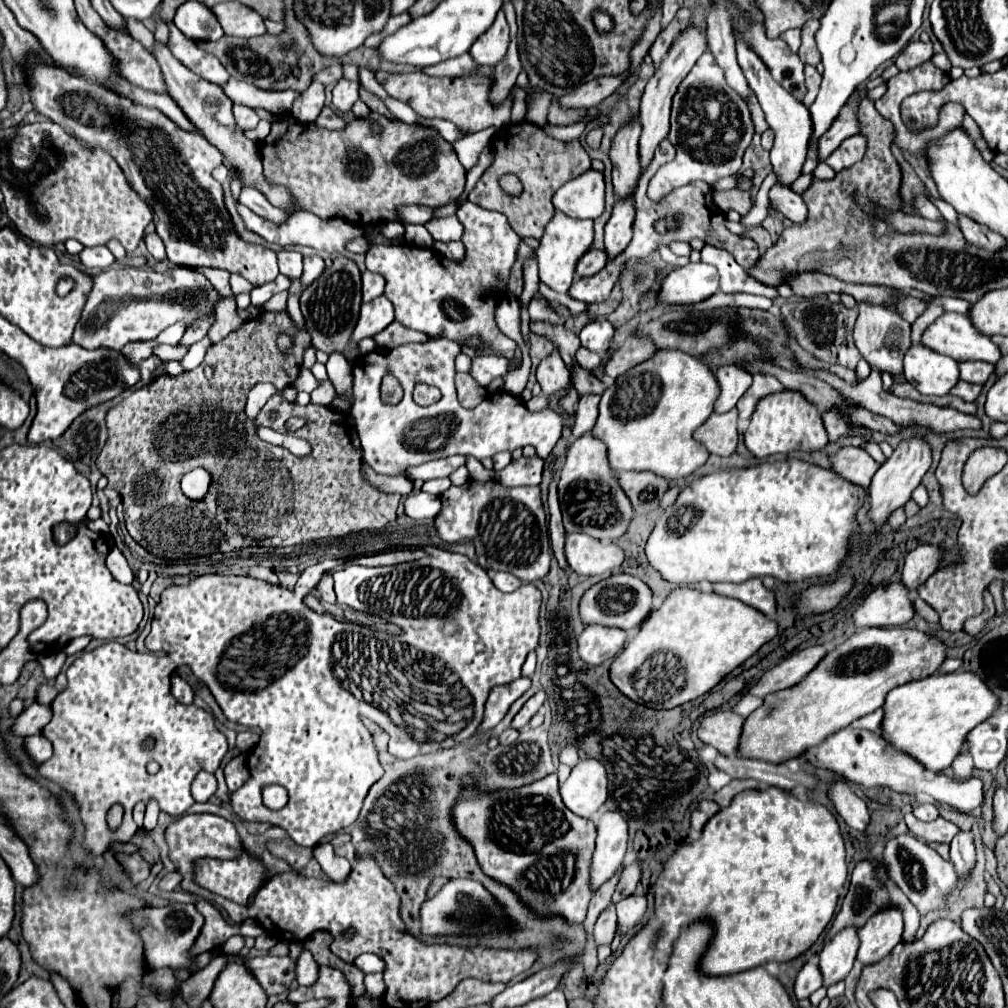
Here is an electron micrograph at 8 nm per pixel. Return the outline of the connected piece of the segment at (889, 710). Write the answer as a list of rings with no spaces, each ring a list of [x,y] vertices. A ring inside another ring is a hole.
[[[933,673],[921,681],[905,683],[887,695],[883,705],[883,737],[895,749],[925,763],[929,771],[943,771],[959,755],[969,731],[987,721],[997,707],[999,697],[975,673]]]

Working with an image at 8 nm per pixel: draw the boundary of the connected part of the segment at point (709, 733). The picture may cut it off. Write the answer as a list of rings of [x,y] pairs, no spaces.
[[[717,711],[701,721],[697,731],[699,739],[707,745],[713,745],[723,755],[735,755],[739,751],[739,737],[745,717],[733,711]]]

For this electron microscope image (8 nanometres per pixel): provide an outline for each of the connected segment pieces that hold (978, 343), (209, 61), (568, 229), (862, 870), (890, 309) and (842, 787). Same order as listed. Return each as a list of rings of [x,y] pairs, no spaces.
[[[943,313],[925,331],[923,345],[955,361],[987,361],[995,365],[1001,359],[999,347],[973,325],[969,315],[959,313]]]
[[[173,21],[167,23],[169,25],[169,31],[171,31],[171,39],[169,39],[169,49],[171,53],[187,67],[191,69],[193,73],[201,75],[203,79],[211,81],[211,83],[217,83],[217,85],[223,85],[227,83],[229,79],[229,73],[225,71],[225,67],[219,63],[217,57],[205,53],[203,49],[199,49],[195,45],[195,41],[187,39],[175,25]]]
[[[557,211],[545,229],[539,249],[535,251],[539,263],[539,281],[551,287],[555,293],[567,293],[575,275],[575,265],[579,257],[591,247],[591,241],[593,241],[593,221],[569,219],[567,215]]]
[[[867,859],[861,861],[861,863],[853,869],[853,873],[851,873],[849,893],[845,895],[845,899],[843,899],[843,903],[841,903],[841,911],[839,911],[837,917],[835,917],[835,923],[833,923],[833,927],[831,927],[829,935],[827,935],[827,941],[829,941],[837,931],[841,931],[843,927],[847,927],[849,923],[853,923],[855,927],[863,927],[865,921],[867,921],[873,913],[877,913],[877,911],[881,911],[881,909],[885,909],[885,907],[889,907],[889,905],[895,905],[895,903],[903,907],[903,919],[905,919],[903,941],[913,941],[913,939],[915,939],[913,935],[915,935],[915,931],[917,931],[917,927],[919,927],[919,911],[917,911],[915,905],[903,895],[903,891],[897,889],[897,885],[895,885],[891,879],[887,879],[887,875],[885,875],[885,871],[883,871],[881,867],[873,867],[873,863],[869,863]]]
[[[897,301],[893,305],[873,305],[873,303],[859,303],[859,317],[855,323],[855,345],[859,353],[869,361],[871,367],[879,371],[889,371],[893,375],[901,375],[903,371],[903,355],[911,347],[911,325],[901,319],[899,311],[895,309]]]
[[[837,781],[829,791],[831,801],[835,803],[837,813],[845,819],[849,827],[855,831],[865,831],[869,825],[869,809],[861,797],[853,793],[853,789],[845,781]]]

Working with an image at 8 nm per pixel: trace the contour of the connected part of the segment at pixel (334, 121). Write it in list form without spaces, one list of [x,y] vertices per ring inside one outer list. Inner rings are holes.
[[[323,107],[317,121],[315,121],[319,127],[325,127],[325,129],[343,129],[345,127],[345,121],[329,107]]]

